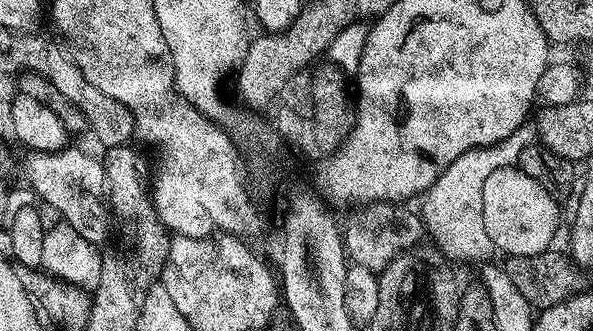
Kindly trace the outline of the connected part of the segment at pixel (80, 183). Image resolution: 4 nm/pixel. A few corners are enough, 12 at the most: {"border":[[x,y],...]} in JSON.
{"border":[[34,153],[34,192],[89,243],[107,241],[105,167]]}

